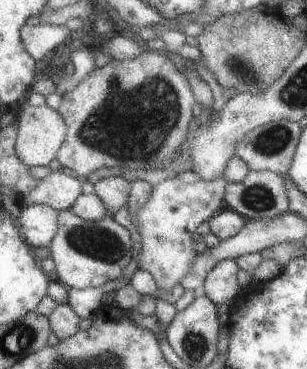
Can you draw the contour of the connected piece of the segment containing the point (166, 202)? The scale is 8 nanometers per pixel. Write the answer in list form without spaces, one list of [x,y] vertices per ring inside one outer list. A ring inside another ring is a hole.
[[[222,177],[209,181],[181,184],[173,179],[165,179],[151,188],[146,202],[130,219],[142,240],[142,249],[132,250],[138,269],[147,270],[154,279],[158,291],[170,290],[180,278],[185,276],[188,265],[196,252],[191,247],[192,232],[222,205],[225,180]]]

